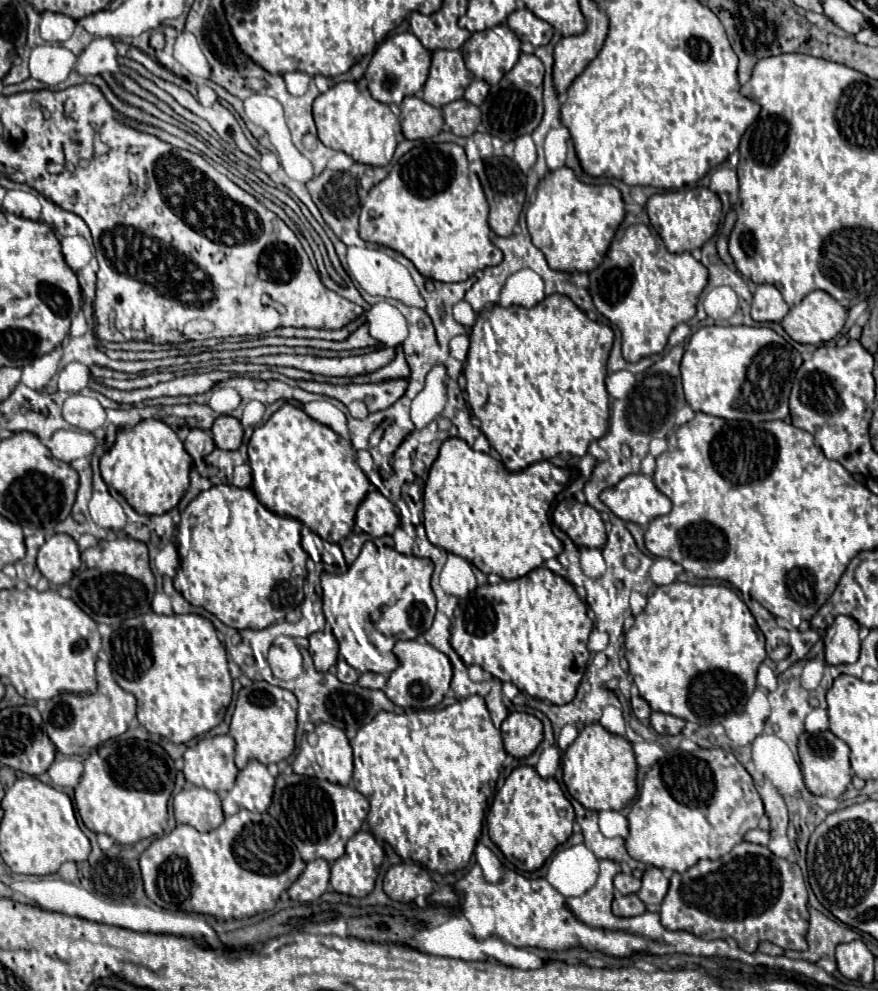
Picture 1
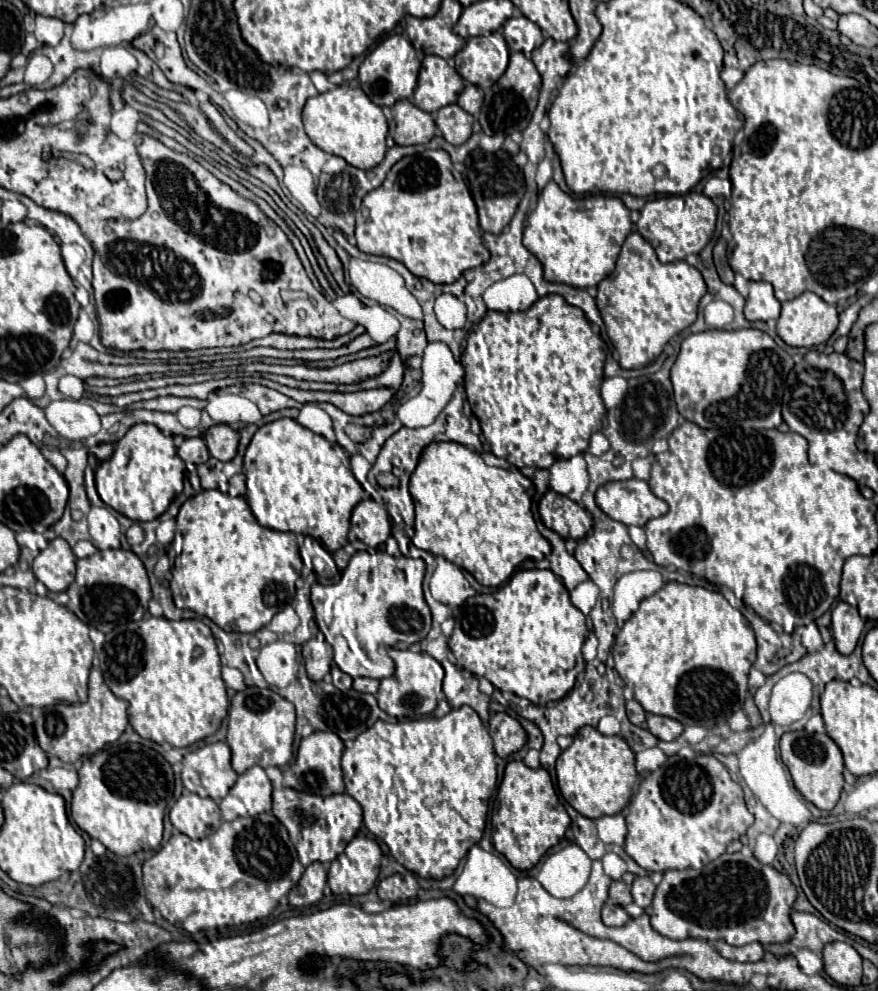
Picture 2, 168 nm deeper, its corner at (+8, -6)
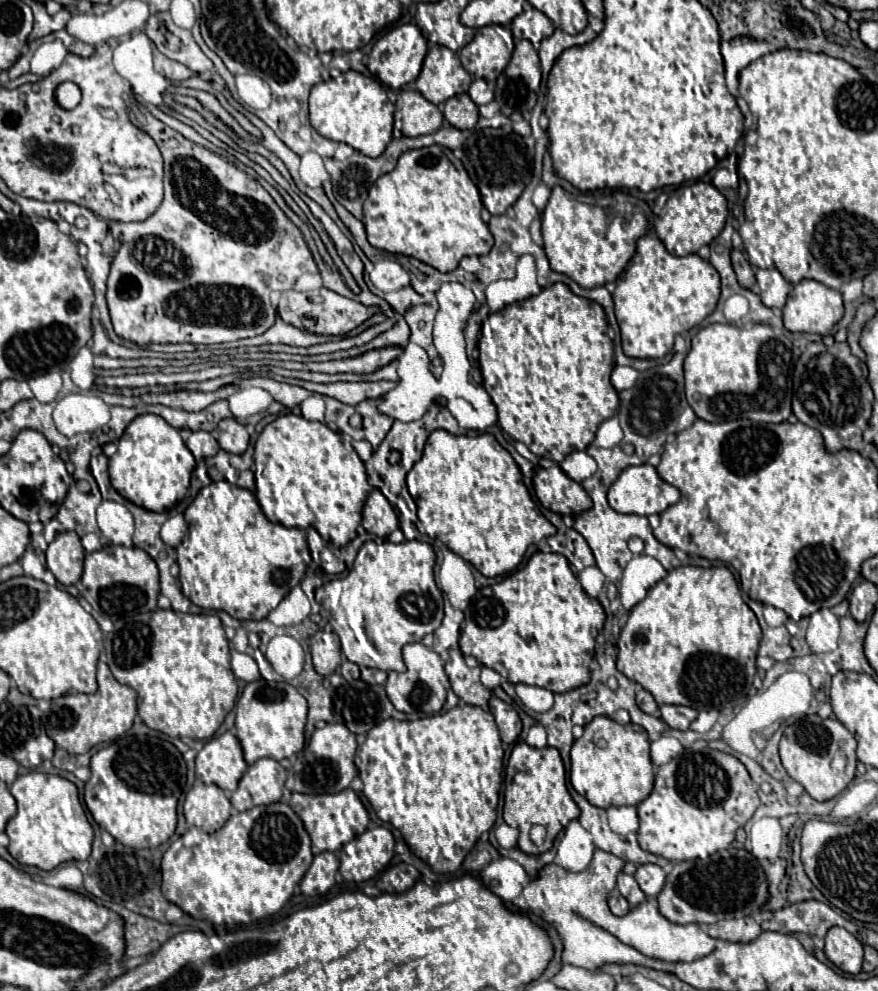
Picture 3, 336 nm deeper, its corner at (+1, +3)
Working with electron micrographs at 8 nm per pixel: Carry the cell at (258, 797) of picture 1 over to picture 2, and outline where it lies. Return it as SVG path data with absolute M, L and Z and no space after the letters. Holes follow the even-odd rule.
M258 765L238 775L238 781L230 789L228 797L222 801L224 819L234 819L240 813L256 817L264 811L270 811L270 807L272 807L272 783L266 777L266 771Z

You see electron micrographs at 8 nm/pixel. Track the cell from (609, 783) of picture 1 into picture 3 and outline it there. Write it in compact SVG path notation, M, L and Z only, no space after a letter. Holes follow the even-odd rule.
M597 716L585 726L585 734L575 740L571 748L571 786L585 796L591 804L599 808L609 806L625 806L625 804L639 804L643 802L653 790L653 762L649 756L649 736L647 730L637 724L617 724L609 716Z

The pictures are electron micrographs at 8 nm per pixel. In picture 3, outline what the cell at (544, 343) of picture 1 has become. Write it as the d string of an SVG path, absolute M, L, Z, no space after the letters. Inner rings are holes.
M553 284L541 294L515 302L489 316L493 338L499 346L495 362L479 362L483 388L497 406L499 426L513 440L523 442L535 456L563 462L573 450L585 450L601 422L611 418L619 406L619 394L609 376L613 372L613 342L607 336L607 316L593 300L573 294L565 284Z

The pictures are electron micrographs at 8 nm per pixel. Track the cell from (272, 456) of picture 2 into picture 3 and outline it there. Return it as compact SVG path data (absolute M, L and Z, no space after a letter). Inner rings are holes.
M297 414L279 416L267 424L255 444L255 496L265 516L289 528L311 526L333 546L351 542L371 486L350 440L323 422L309 422Z

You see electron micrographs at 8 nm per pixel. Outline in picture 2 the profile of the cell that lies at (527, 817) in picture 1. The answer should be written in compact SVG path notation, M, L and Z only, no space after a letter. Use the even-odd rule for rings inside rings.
M510 761L498 787L498 803L492 811L492 825L494 849L502 853L514 869L528 871L542 859L542 855L550 847L554 847L564 837L570 825L570 817L560 803L546 769L530 769L522 761Z

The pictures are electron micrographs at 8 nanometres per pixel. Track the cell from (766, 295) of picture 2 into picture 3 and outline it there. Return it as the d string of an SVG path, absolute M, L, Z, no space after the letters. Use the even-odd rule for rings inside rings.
M758 269L755 272L756 283L761 288L761 300L765 306L773 308L783 308L785 306L785 300L789 296L789 282L781 276L781 272L776 269Z

